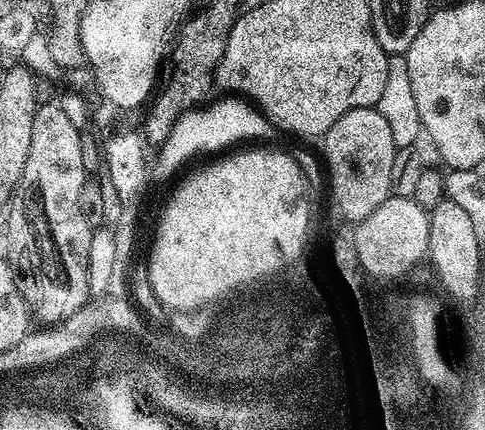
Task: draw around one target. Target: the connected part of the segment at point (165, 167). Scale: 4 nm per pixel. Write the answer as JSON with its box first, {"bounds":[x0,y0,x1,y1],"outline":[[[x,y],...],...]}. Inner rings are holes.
{"bounds":[148,96,276,183],"outline":[[[222,96],[222,99],[211,101],[207,106],[198,106],[188,110],[174,123],[172,132],[159,145],[156,161],[151,161],[148,176],[154,183],[168,181],[190,158],[198,154],[225,151],[226,146],[240,140],[258,140],[270,138],[276,134],[276,128],[270,119],[253,103],[240,96]]]}

